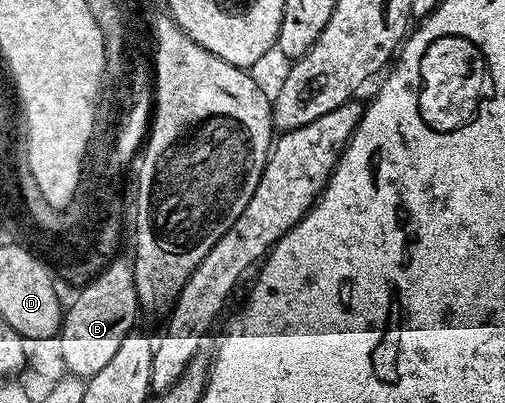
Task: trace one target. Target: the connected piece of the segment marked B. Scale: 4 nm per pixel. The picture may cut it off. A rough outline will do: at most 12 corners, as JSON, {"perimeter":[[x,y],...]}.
{"perimeter":[[132,263],[87,280],[62,315],[67,374],[85,381],[137,326]]}

